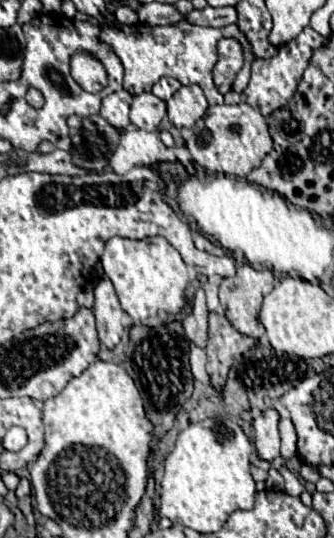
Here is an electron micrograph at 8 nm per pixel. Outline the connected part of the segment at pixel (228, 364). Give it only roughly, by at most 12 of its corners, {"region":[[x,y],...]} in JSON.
{"region":[[209,313],[207,373],[217,391],[255,347],[223,313]]}

